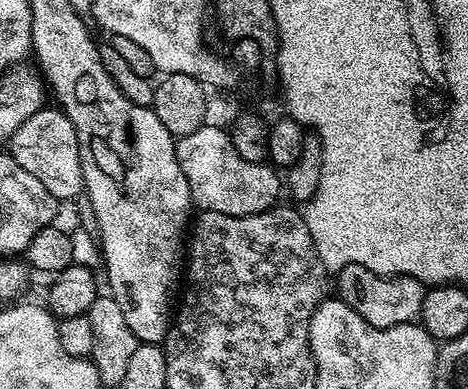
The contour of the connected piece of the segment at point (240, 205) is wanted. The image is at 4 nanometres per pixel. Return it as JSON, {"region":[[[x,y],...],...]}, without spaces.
{"region":[[[205,124],[200,126],[194,132],[190,132],[189,134],[183,135],[176,143],[176,155],[178,156],[178,160],[180,161],[180,167],[182,168],[182,172],[186,176],[186,180],[190,184],[190,192],[192,193],[193,203],[201,211],[209,210],[210,212],[222,212],[226,216],[250,216],[251,214],[257,214],[258,212],[262,212],[263,210],[269,210],[270,207],[277,205],[278,199],[276,198],[280,194],[280,182],[282,186],[282,178],[280,178],[275,169],[271,165],[265,164],[264,162],[247,162],[246,160],[242,160],[242,156],[238,156],[238,152],[234,148],[234,144],[232,143],[231,133],[227,129],[219,130],[216,126],[211,126],[211,124]]]}

